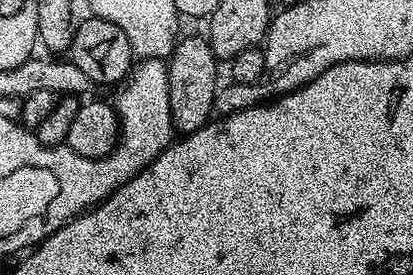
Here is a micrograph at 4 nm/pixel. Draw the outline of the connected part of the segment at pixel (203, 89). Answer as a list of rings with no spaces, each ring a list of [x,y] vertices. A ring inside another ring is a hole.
[[[183,36],[176,41],[175,51],[170,58],[166,59],[166,64],[172,127],[180,135],[191,134],[212,117],[215,108],[215,92],[217,83],[220,81],[218,80],[220,63],[206,37]]]

